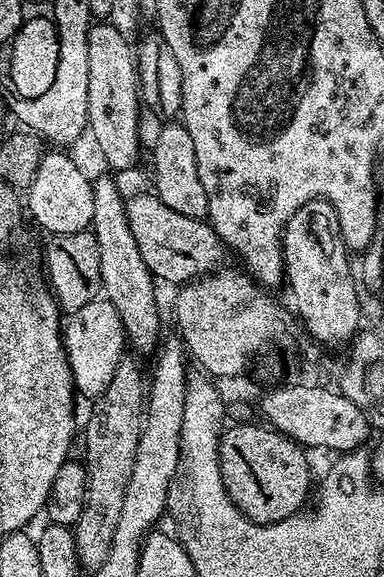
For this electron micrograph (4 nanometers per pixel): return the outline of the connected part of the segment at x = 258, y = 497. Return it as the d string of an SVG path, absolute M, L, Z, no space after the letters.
M236 421L233 427L220 436L220 480L228 491L228 496L238 505L238 509L255 523L277 523L297 514L308 499L308 486L312 483L312 471L308 468L309 452L289 435L271 426L259 427L256 421Z

